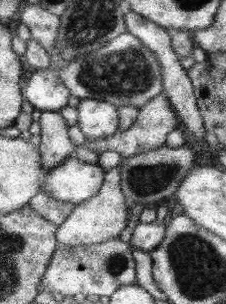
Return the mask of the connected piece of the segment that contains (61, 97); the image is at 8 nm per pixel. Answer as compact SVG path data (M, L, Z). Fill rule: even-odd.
M51 68L35 71L22 86L21 93L34 109L40 111L60 112L71 97L69 88Z

